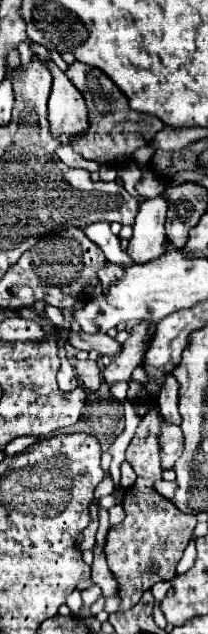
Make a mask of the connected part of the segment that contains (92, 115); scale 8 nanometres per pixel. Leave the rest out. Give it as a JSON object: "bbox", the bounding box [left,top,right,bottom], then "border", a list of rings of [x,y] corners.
{"bbox":[65,61,165,167],"border":[[[75,61],[69,65],[65,75],[79,89],[89,109],[89,129],[85,129],[85,133],[77,133],[77,137],[71,137],[71,147],[81,157],[97,161],[101,165],[121,167],[131,161],[135,149],[147,145],[155,133],[165,127],[161,119],[129,109],[129,99],[125,93],[121,93],[121,89],[117,89],[117,85],[113,85],[113,81],[101,69]]]}

